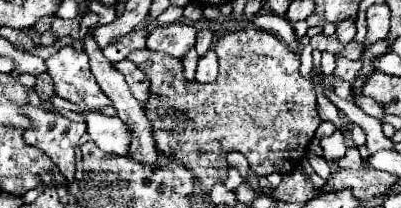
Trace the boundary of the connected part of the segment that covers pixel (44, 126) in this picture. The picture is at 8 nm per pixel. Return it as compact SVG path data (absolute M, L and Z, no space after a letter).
M33 105L21 109L21 113L31 121L31 127L23 129L23 141L39 147L67 177L75 177L75 145L85 133L85 123L75 123L59 113L51 113Z

